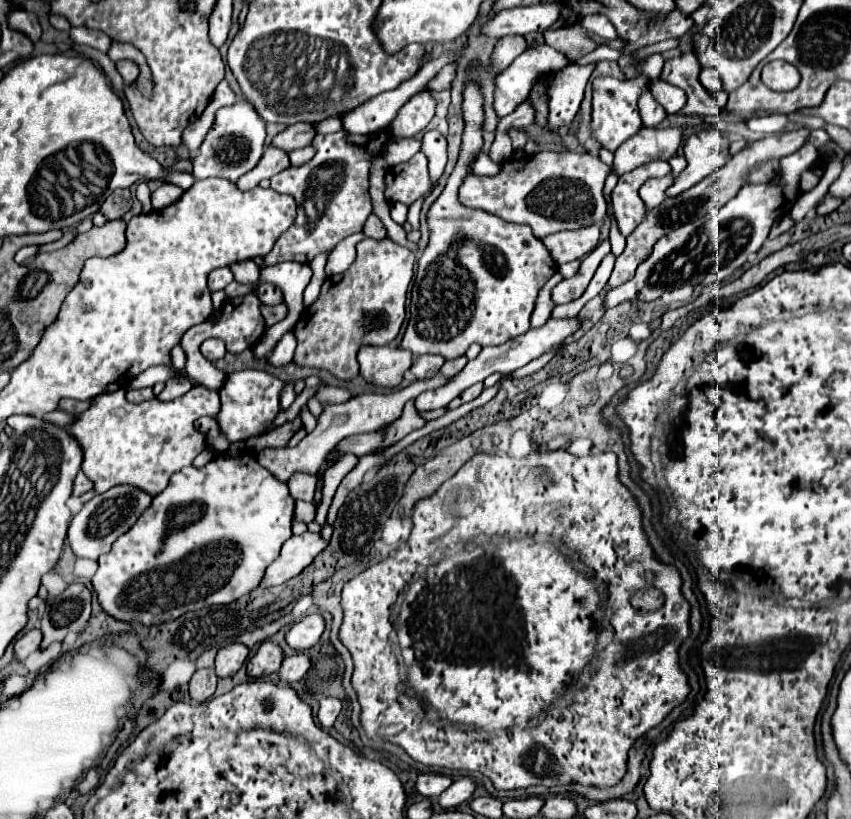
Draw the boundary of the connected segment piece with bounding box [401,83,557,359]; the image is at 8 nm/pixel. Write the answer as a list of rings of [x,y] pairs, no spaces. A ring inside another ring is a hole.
[[[469,83],[463,91],[465,133],[457,167],[443,193],[429,209],[429,245],[425,247],[411,289],[409,323],[401,347],[413,355],[435,353],[445,359],[465,355],[471,343],[481,347],[503,345],[529,331],[529,317],[535,309],[541,287],[553,277],[557,265],[547,247],[527,225],[507,223],[485,211],[465,209],[457,201],[457,189],[469,175],[469,157],[481,151],[481,91]]]

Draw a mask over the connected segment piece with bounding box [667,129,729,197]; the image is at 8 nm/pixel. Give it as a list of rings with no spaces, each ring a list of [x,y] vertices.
[[[705,129],[693,133],[687,139],[683,151],[685,151],[687,167],[677,177],[673,187],[669,187],[667,197],[675,197],[683,193],[685,189],[697,185],[699,181],[721,169],[729,157],[729,141],[717,129]]]

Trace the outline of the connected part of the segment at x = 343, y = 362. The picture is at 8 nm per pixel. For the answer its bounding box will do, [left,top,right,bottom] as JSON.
[295,237,415,379]

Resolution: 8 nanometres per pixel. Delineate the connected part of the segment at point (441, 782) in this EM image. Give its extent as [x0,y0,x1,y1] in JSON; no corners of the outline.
[417,773,453,797]

